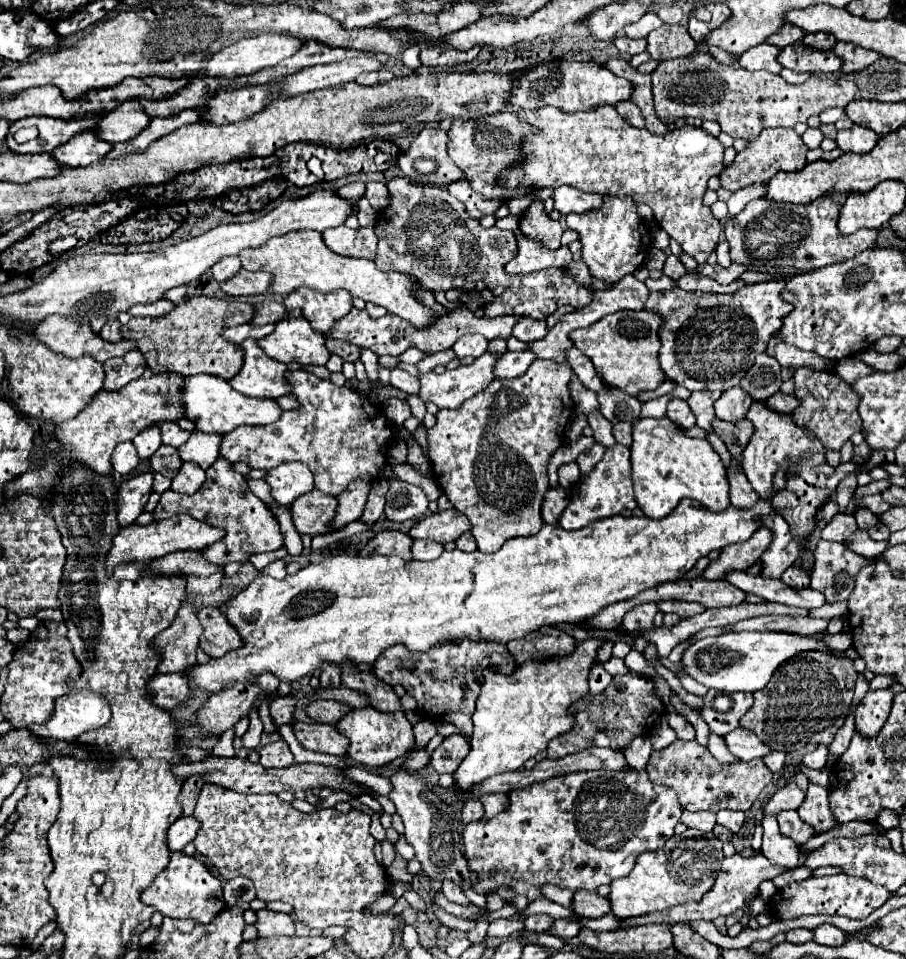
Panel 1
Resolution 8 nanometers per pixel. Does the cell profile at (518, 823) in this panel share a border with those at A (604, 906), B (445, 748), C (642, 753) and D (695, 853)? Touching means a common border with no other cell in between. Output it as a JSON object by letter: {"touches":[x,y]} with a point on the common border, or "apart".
{"A":{"touches":[584,890]},"B":"apart","C":{"touches":[636,768]},"D":{"touches":[641,854]}}

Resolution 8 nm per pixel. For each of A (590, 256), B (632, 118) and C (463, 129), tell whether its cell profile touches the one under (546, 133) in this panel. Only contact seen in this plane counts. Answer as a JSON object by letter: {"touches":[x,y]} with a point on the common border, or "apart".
{"A":{"touches":[621,197]},"B":{"touches":[625,120]},"C":{"touches":[525,155]}}

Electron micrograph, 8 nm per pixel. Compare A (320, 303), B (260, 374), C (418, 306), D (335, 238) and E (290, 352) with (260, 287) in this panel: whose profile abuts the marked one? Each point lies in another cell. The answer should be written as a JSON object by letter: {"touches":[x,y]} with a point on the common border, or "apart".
{"A":"apart","B":"apart","C":{"touches":[263,271]},"D":"apart","E":"apart"}

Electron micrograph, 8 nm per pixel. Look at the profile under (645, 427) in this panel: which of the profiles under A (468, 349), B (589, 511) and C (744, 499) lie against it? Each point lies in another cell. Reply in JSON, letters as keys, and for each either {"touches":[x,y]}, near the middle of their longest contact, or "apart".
{"A":"apart","B":{"touches":[631,478]},"C":{"touches":[729,488]}}

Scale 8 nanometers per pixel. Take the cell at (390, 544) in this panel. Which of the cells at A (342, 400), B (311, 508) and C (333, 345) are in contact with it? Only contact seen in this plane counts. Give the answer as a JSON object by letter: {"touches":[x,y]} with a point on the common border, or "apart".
{"A":"apart","B":"apart","C":"apart"}

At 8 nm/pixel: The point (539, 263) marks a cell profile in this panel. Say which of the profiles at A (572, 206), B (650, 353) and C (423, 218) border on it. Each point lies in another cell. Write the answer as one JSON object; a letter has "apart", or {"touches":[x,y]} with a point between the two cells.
{"A":"apart","B":"apart","C":{"touches":[529,272]}}

